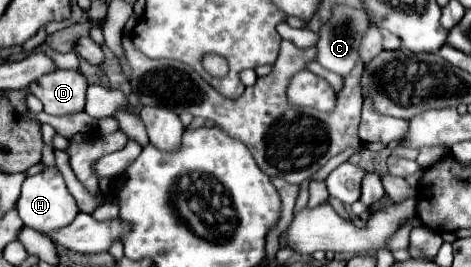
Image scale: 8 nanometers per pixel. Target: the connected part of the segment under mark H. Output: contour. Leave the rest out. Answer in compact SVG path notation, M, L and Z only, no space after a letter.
M46 167L40 175L24 179L22 193L20 193L20 199L16 203L16 209L18 209L22 223L26 227L40 231L40 233L58 231L66 225L70 225L74 221L74 217L78 215L78 205L74 201L74 197L68 193L66 183L64 183L64 179L62 179L62 175L56 167Z

